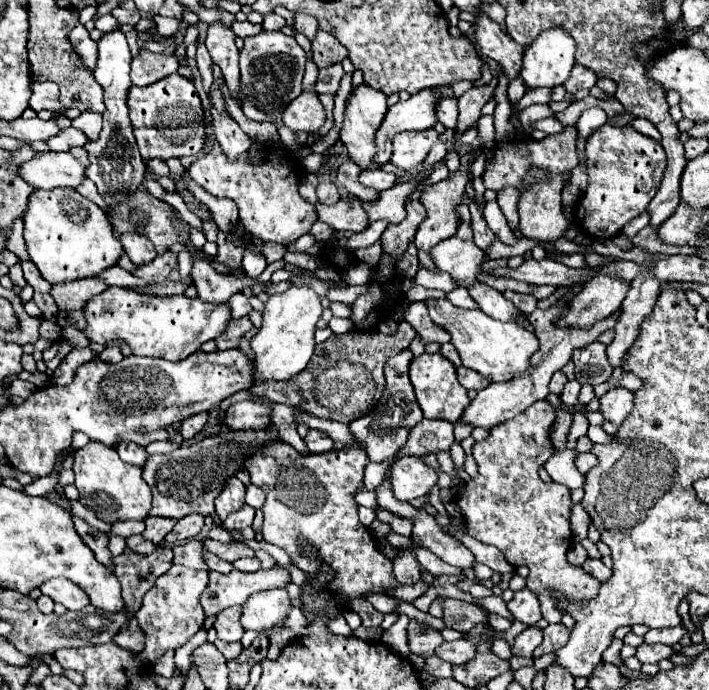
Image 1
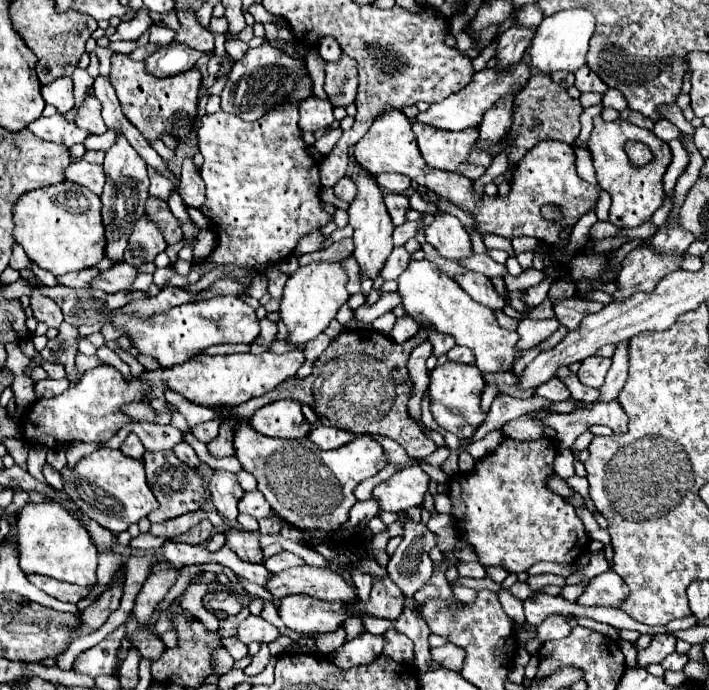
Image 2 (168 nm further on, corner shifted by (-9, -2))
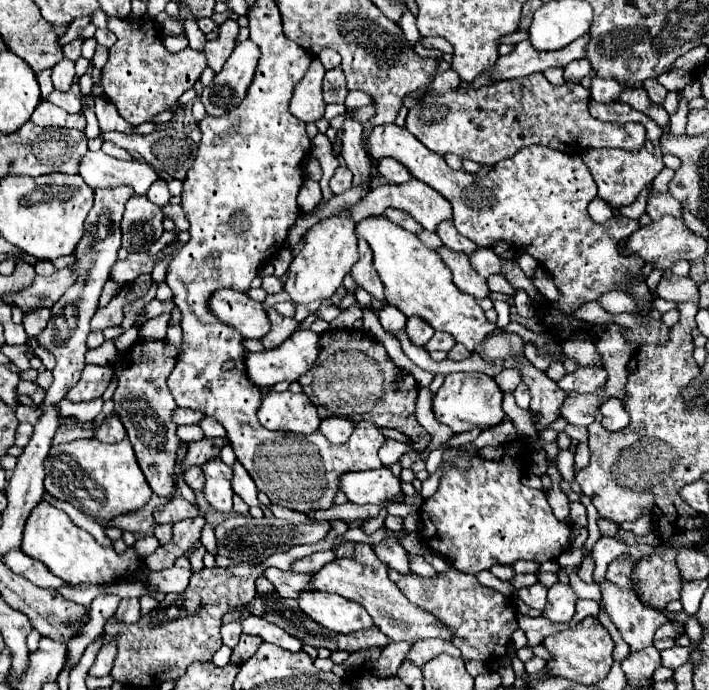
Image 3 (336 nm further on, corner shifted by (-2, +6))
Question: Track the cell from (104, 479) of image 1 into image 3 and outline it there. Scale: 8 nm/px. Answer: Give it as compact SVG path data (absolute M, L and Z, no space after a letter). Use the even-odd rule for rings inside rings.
M79 439L69 443L53 445L47 459L43 461L45 467L45 491L61 501L71 503L81 513L109 521L117 515L141 509L149 497L151 487L141 473L133 447L127 439L119 443L101 443L99 439Z

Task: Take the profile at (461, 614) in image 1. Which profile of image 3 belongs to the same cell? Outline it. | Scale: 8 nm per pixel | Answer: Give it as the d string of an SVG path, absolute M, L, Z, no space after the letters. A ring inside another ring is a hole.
M387 529L383 543L375 545L373 551L377 551L377 557L379 557L383 563L387 563L391 569L397 569L397 571L401 571L401 573L411 573L411 571L409 571L407 553L405 553L405 549L401 547L401 543L397 541L397 537L395 537L393 531Z

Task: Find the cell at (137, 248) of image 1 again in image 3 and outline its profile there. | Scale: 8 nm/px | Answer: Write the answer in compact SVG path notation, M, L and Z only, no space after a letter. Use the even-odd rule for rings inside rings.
M133 195L125 205L125 215L121 221L123 247L129 253L149 251L149 247L163 233L163 213L145 195Z

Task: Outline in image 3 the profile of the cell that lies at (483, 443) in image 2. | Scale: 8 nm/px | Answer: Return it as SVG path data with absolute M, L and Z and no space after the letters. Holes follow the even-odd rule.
M443 445L430 453L429 457L426 460L426 470L429 472L429 474L435 473L439 468L443 453L445 453L447 449L450 449L450 447Z

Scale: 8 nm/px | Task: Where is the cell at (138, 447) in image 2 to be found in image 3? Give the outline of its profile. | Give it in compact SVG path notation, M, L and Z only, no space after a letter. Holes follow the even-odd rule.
M107 417L107 419L103 419L95 437L103 443L117 443L117 441L125 439L125 427L121 425L121 421L117 417Z

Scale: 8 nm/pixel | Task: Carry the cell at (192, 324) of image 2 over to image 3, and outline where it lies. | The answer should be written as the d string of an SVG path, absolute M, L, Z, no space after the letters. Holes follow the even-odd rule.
M219 289L209 299L209 307L215 317L235 327L247 339L261 339L271 329L267 311L247 293L239 293L233 289Z

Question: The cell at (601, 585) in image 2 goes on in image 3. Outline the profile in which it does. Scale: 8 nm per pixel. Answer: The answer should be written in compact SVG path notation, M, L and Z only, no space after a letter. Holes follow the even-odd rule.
M605 581L599 585L601 587L601 593L603 593L603 603L605 603L605 611L609 613L611 621L617 625L623 641L631 647L631 651L641 651L641 649L647 649L653 645L653 633L665 625L665 623L671 623L673 619L669 619L667 615L661 615L649 607L645 607L639 597L633 593L633 591L625 591L625 589L619 589L617 585Z

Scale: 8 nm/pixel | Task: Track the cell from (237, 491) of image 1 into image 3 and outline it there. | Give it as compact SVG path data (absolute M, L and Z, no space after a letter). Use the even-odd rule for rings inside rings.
M219 457L211 459L209 463L203 463L203 475L205 475L205 499L215 507L217 511L231 511L233 509L233 489L231 489L231 467L225 465Z

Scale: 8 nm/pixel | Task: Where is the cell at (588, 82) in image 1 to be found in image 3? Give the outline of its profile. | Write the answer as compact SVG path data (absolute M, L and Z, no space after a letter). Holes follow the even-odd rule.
M579 59L579 61L571 61L567 67L565 67L565 81L569 83L579 83L585 75L591 73L591 63L587 59Z

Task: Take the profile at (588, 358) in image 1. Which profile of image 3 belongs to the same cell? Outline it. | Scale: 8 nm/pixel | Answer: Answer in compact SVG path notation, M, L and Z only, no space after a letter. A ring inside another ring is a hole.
M579 367L575 373L565 375L557 385L563 391L575 393L593 393L607 383L607 371L597 367Z

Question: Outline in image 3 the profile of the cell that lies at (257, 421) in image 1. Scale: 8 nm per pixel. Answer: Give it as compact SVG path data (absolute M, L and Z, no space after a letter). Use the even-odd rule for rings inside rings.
M269 391L263 397L263 405L257 417L265 429L273 431L293 431L293 433L315 433L321 425L317 407L305 393L291 391Z

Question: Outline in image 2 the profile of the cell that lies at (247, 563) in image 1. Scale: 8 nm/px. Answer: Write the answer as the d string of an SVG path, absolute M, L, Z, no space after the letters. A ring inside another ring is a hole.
M282 551L282 553L278 553L278 555L266 557L262 565L264 565L270 573L276 573L276 571L284 571L284 569L288 569L288 567L304 565L304 561L302 561L298 555L290 553L290 551Z

